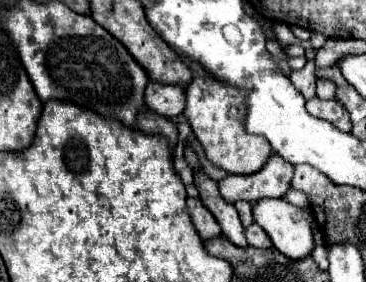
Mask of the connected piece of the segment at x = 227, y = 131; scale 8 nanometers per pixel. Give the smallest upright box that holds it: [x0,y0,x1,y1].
[184,76,272,174]

